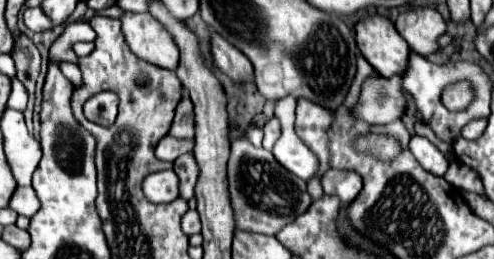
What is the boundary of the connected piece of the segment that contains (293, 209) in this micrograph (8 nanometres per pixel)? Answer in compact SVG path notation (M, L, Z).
M247 135L231 143L227 179L231 207L235 213L235 227L241 231L275 235L281 227L285 227L287 223L295 221L295 217L305 213L305 209L311 205L307 183L299 177L293 177L293 173L289 173L287 169L283 169L271 151L257 149Z

